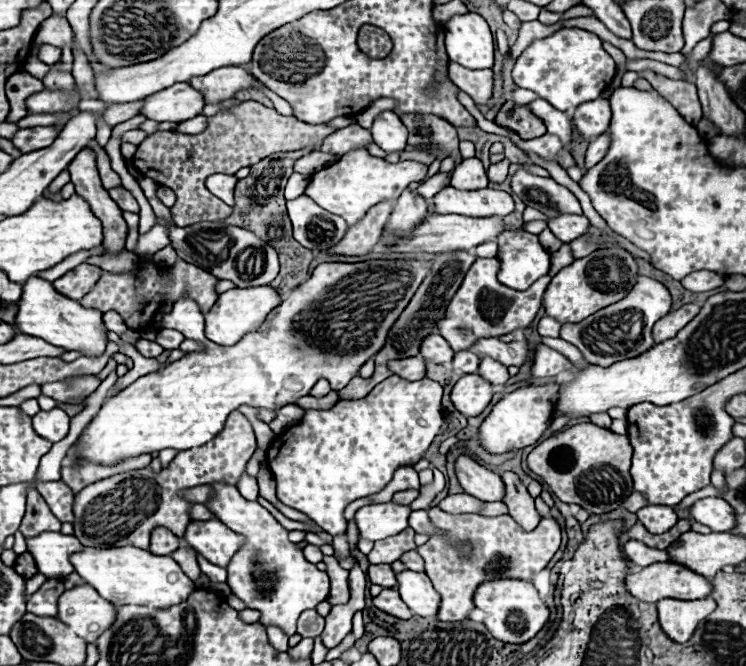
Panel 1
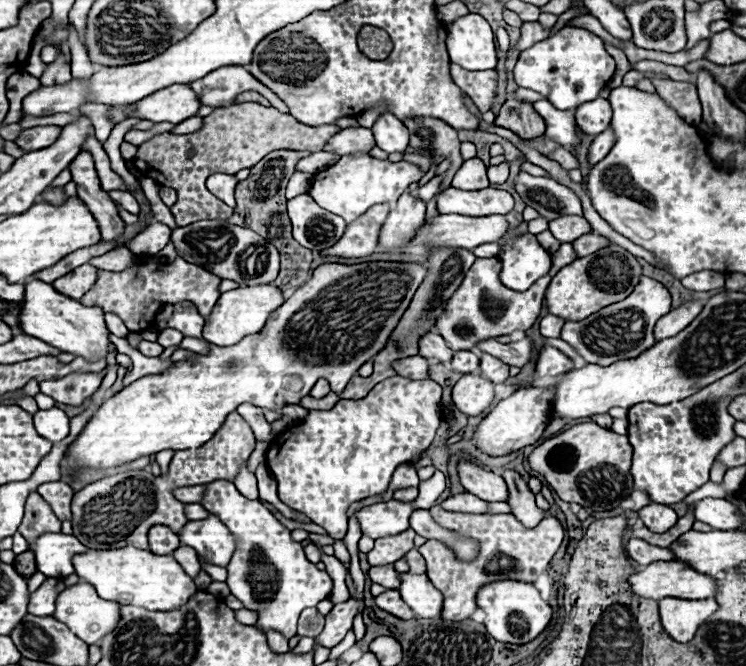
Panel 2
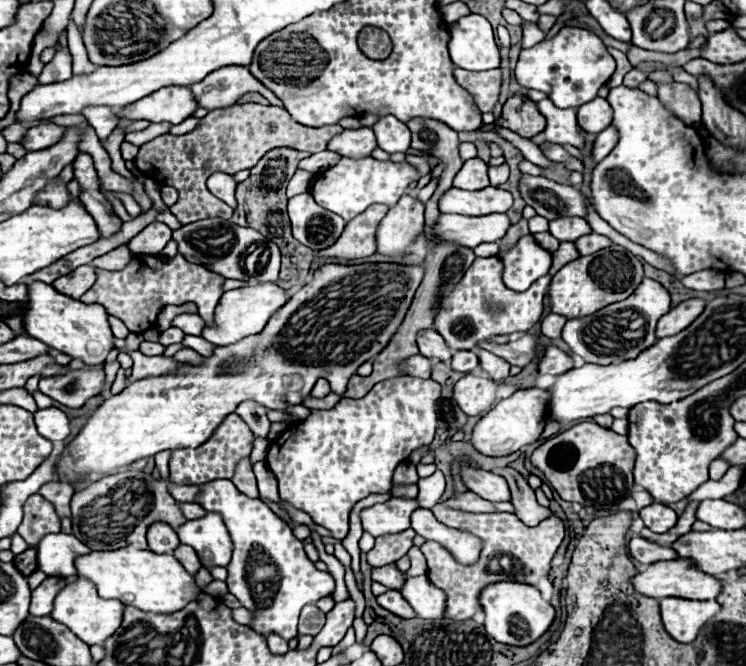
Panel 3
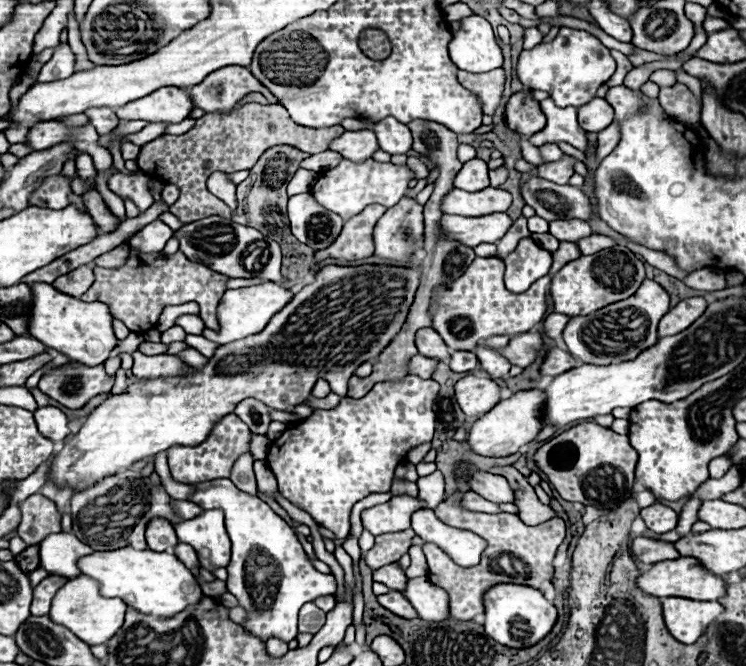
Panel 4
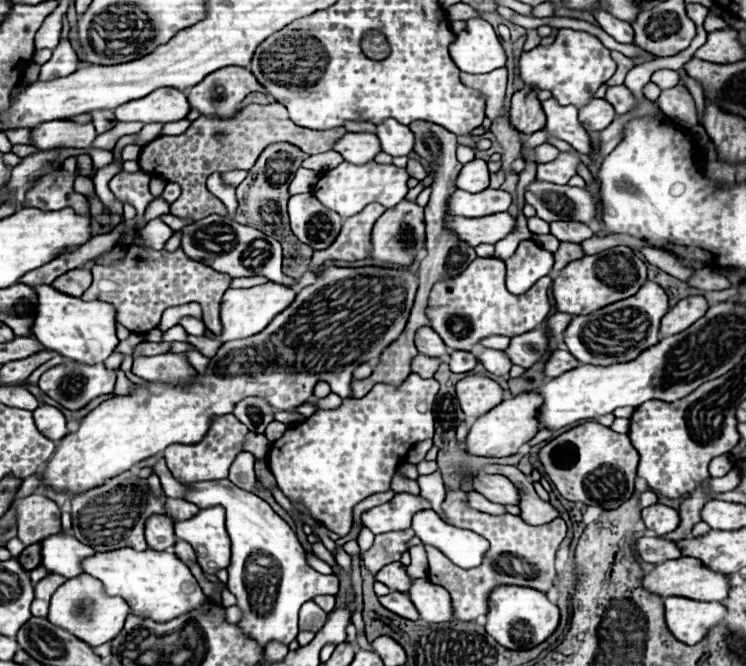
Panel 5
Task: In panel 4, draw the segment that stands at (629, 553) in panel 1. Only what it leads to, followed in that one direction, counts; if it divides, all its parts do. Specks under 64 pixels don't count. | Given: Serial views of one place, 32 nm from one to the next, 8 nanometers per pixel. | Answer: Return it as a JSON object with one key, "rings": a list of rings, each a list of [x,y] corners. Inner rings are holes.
{"rings":[[[634,538],[632,554],[644,564],[656,564],[662,560],[676,560],[676,548],[668,542],[656,542],[652,538]]]}

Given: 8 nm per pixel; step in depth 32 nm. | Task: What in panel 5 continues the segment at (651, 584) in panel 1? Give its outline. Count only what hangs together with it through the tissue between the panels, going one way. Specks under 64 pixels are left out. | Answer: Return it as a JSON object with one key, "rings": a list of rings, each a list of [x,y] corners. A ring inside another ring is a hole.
{"rings":[[[678,558],[678,560],[666,560],[662,564],[656,564],[652,572],[644,574],[642,578],[642,588],[658,594],[658,596],[684,596],[692,600],[702,600],[702,602],[720,602],[724,596],[728,596],[730,582],[724,574],[716,574],[714,570],[708,570],[706,566],[700,566],[696,558]]]}

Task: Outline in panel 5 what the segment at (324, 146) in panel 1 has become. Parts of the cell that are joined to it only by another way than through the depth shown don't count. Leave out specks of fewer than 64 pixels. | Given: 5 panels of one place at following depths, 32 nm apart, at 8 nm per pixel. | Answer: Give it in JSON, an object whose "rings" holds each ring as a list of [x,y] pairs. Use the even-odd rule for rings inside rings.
{"rings":[[[346,132],[344,138],[334,142],[332,150],[340,152],[352,164],[366,164],[380,152],[380,142],[370,132]]]}

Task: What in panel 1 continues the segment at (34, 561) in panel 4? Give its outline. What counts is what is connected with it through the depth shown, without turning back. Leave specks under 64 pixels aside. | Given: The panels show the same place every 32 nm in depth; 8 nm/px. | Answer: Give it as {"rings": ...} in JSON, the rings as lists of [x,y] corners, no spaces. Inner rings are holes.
{"rings":[[[24,552],[24,554],[20,554],[20,556],[16,558],[14,570],[16,570],[24,580],[28,580],[28,578],[32,578],[32,576],[38,574],[36,564],[34,564],[34,558],[32,558],[32,554],[28,554],[28,552]]]}

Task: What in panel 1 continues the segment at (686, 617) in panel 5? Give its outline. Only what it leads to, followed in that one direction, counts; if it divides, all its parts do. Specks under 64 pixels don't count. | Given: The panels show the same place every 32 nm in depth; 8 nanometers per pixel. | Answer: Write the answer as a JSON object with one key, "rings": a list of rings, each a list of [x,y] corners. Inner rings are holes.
{"rings":[[[664,598],[656,604],[656,608],[664,634],[674,642],[688,642],[698,622],[714,612],[716,602],[712,598],[700,598],[696,602],[676,602],[676,598]]]}

